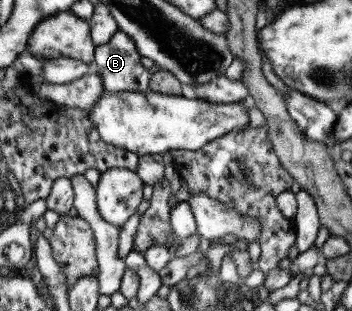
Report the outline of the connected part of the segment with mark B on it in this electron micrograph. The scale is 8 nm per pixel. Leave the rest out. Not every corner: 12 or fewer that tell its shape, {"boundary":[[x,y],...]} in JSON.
{"boundary":[[119,29],[95,47],[102,90],[145,94],[150,74]]}

